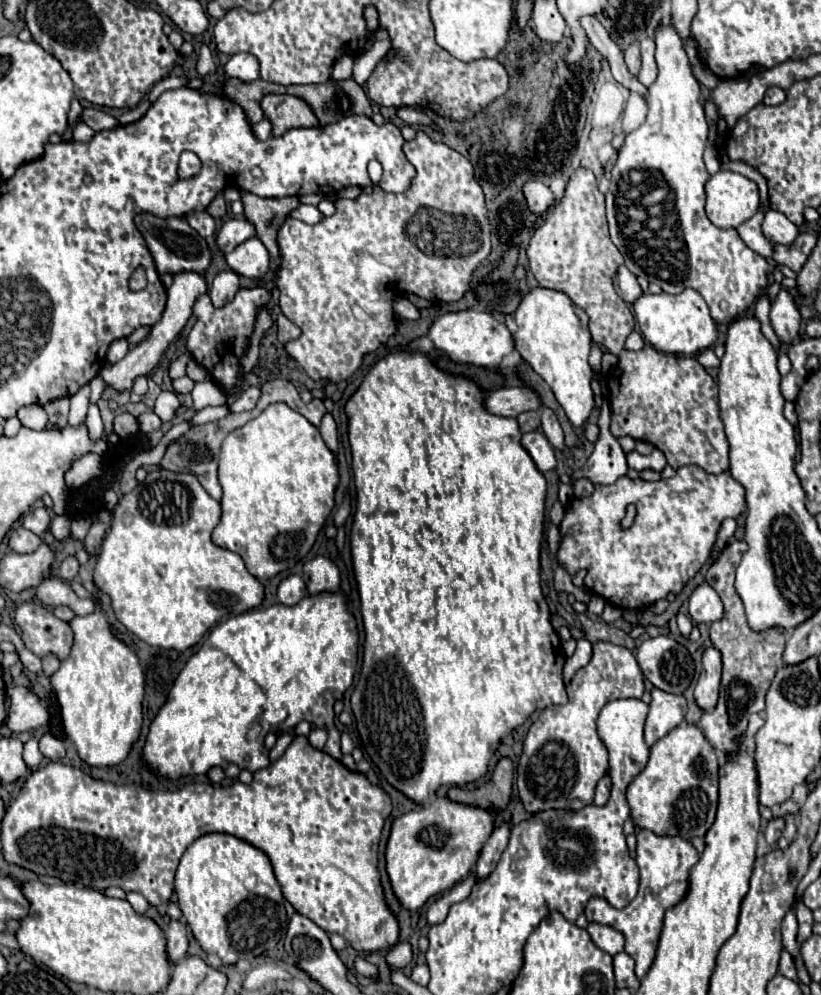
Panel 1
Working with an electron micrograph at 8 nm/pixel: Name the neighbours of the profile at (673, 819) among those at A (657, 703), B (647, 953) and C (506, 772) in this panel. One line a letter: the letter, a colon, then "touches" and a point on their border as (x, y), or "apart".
A: touches (666, 734)
B: touches (664, 835)
C: apart

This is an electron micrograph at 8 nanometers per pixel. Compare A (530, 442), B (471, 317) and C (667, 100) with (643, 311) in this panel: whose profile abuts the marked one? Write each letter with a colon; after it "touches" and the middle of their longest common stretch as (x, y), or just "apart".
A: apart
B: apart
C: touches (700, 295)

